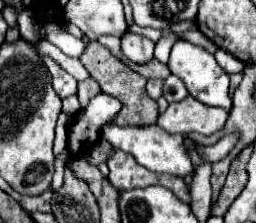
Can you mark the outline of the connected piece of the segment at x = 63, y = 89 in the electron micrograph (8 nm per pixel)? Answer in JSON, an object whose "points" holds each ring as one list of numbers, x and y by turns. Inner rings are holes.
{"points":[[43,57,43,61,45,61,45,65,47,65,47,69,49,69,51,77,53,77,53,89,57,91,57,95,61,99,65,99,69,95,75,95,77,93,77,81,65,69,61,69,53,59]]}

